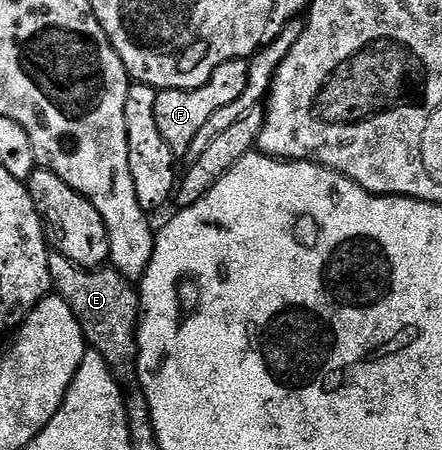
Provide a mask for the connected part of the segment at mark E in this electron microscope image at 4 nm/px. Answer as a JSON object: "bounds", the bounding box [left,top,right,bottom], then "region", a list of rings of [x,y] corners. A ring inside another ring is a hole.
{"bounds":[48,252,140,379],"region":[[[55,252],[49,253],[48,263],[55,293],[66,300],[66,304],[70,304],[70,312],[74,312],[82,328],[85,343],[100,353],[117,379],[131,379],[136,373],[134,339],[140,321],[140,300],[133,283],[117,270],[85,270],[83,266],[75,266],[70,260],[66,260],[66,256]]]}

